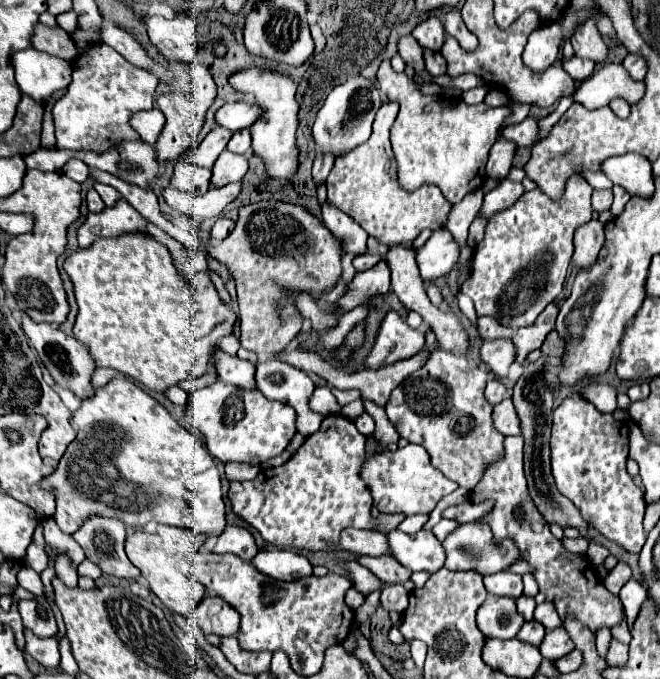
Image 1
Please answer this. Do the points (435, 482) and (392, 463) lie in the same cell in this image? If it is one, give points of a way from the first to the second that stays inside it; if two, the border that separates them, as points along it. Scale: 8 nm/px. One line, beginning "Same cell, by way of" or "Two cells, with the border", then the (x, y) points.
Same cell, by way of (394, 466)

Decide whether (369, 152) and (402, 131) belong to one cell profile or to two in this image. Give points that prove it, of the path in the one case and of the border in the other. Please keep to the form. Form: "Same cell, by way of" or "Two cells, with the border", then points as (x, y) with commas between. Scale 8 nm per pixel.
Two cells, with the border (389, 101), (400, 106), (397, 119), (390, 131), (390, 141), (394, 163), (396, 163), (398, 183), (403, 190), (411, 191)

